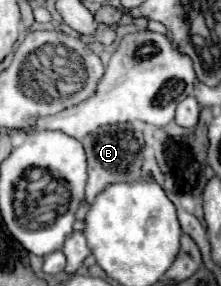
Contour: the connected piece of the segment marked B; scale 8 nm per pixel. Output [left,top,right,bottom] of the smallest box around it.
[82,123,144,211]

